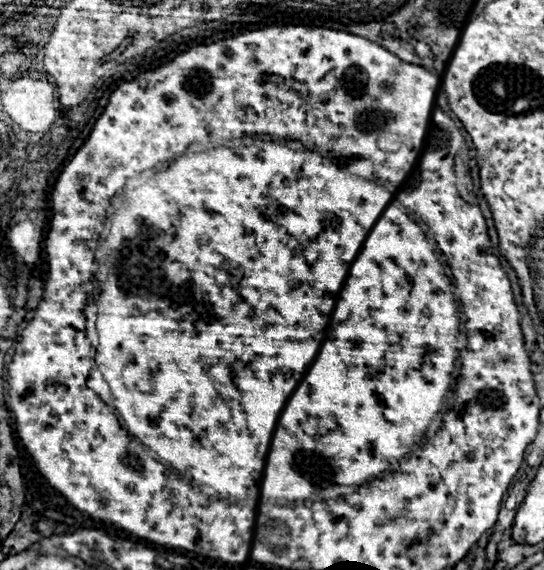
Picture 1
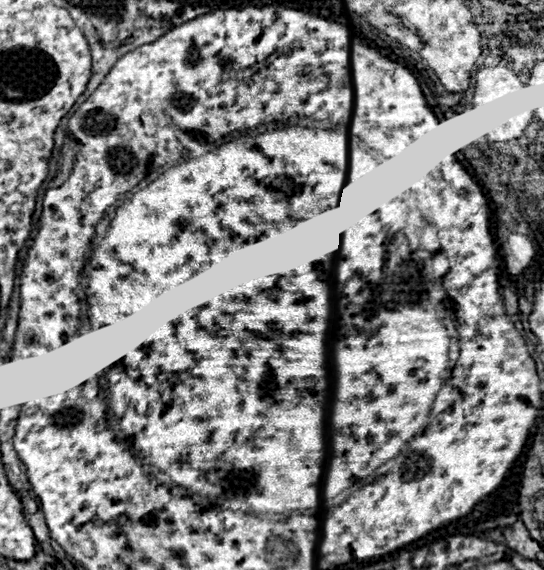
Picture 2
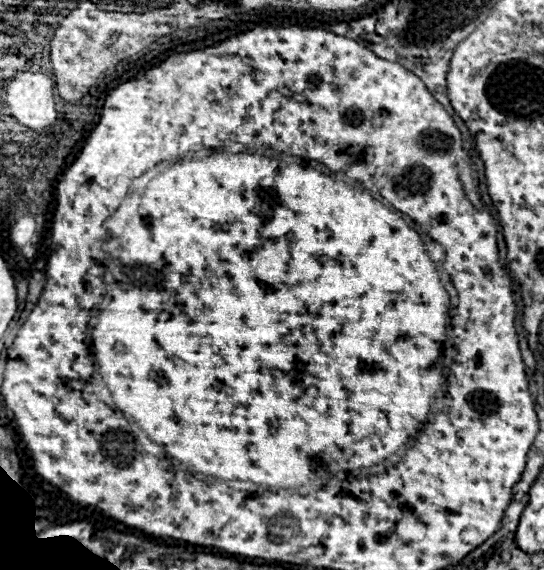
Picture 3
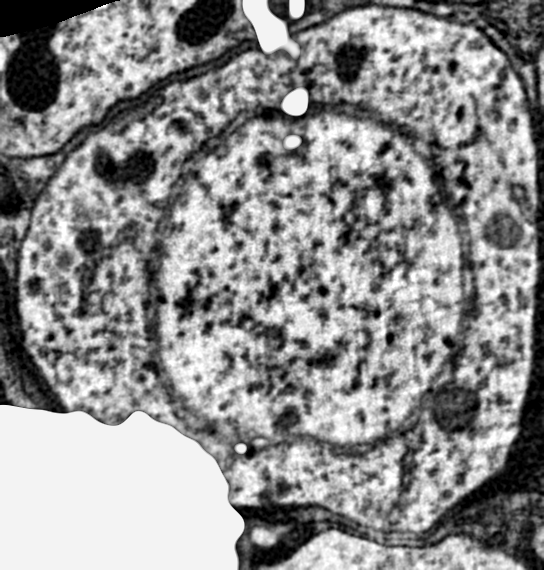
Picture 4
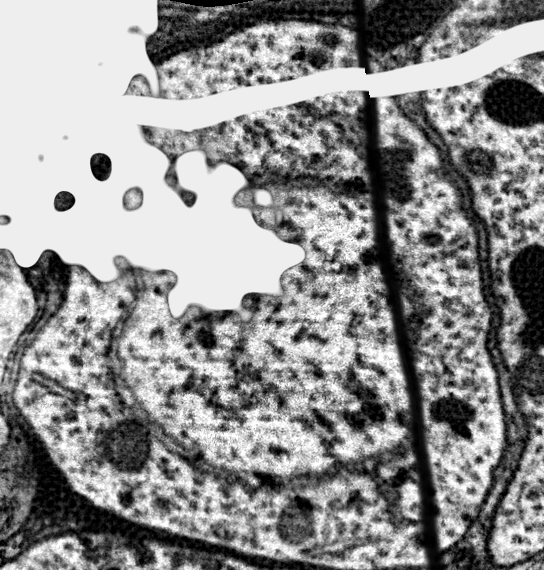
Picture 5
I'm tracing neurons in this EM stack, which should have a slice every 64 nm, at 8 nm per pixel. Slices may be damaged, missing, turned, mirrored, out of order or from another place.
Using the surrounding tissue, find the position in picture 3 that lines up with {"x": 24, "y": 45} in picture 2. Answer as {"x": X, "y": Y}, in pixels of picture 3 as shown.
{"x": 517, "y": 61}

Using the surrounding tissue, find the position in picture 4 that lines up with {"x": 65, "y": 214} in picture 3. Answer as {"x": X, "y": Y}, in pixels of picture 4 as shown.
{"x": 241, "y": 502}

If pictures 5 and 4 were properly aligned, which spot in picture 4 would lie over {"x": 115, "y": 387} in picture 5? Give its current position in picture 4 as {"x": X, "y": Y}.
{"x": 391, "y": 433}

